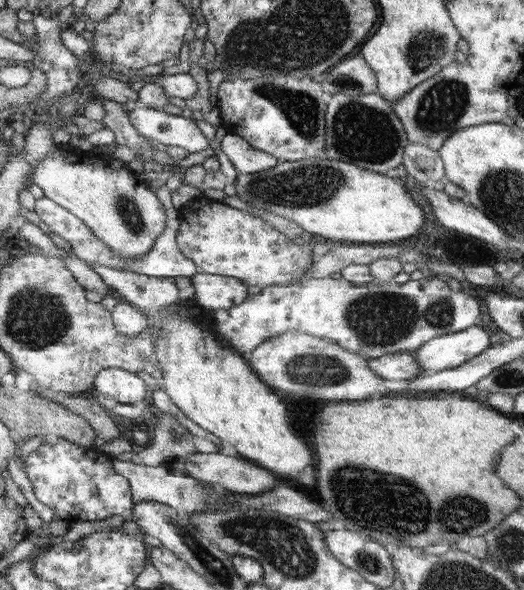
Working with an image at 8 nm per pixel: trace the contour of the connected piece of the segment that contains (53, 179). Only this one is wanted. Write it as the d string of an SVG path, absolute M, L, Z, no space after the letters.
M56 146L52 147L52 150L41 160L38 161L35 164L35 167L31 170L31 178L30 180L34 183L36 183L42 190L45 192L45 197L50 198L51 200L54 200L57 204L60 204L63 208L66 208L69 212L74 213L76 216L79 216L110 248L113 248L124 260L127 266L119 266L119 268L115 269L120 269L122 271L133 271L131 270L131 264L133 263L133 260L136 260L137 258L140 258L141 256L144 256L145 254L148 254L150 250L152 250L152 247L155 245L156 239L164 232L164 230L167 229L167 208L164 207L164 204L162 202L162 199L159 198L159 195L157 194L157 191L154 192L152 188L149 187L148 182L146 181L146 178L143 177L143 174L137 174L136 172L132 172L130 168L128 167L128 163L125 162L124 160L116 159L116 158L106 158L103 157L102 155L98 154L92 154L92 152L82 152L80 150L75 150L75 149L68 149L66 146Z

